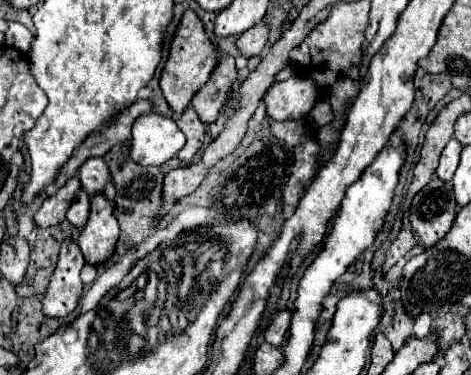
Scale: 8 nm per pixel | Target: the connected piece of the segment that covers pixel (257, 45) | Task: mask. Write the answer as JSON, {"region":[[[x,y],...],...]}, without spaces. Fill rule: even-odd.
{"region":[[[260,21],[256,23],[256,27],[250,27],[248,31],[244,31],[236,41],[236,45],[244,57],[256,57],[268,41],[268,33],[270,33],[270,25]]]}

